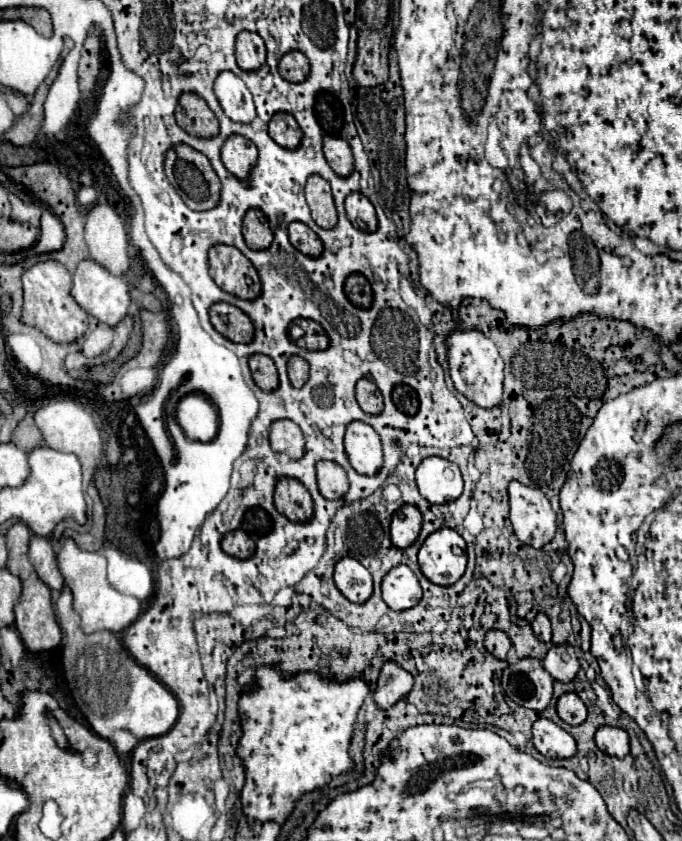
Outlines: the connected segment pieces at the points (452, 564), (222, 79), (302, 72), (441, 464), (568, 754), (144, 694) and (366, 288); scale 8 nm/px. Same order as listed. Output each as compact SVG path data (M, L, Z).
M440 528L424 540L418 552L418 562L422 574L430 582L438 586L452 586L460 580L466 568L466 542L456 530Z
M220 72L214 82L214 94L224 114L240 124L252 124L256 118L256 106L246 84L232 72Z
M288 52L280 60L280 76L288 82L304 82L310 72L310 64L302 52Z
M426 458L416 470L416 484L420 494L432 504L446 504L458 500L462 494L460 468L442 458Z
M538 718L534 722L532 742L546 758L572 758L576 754L574 738L548 718Z
M64 588L54 602L58 622L62 626L62 664L68 688L90 726L102 738L112 738L116 730L128 730L136 740L166 734L178 718L178 702L174 694L144 666L128 654L114 632L100 630L84 634L80 616L72 608L72 592Z
M352 274L348 280L346 280L346 296L352 304L356 306L370 306L370 300L372 300L372 288L370 288L370 282L362 276L362 274Z

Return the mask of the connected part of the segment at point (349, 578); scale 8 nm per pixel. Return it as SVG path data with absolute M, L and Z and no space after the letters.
M342 558L334 570L336 588L346 600L354 604L364 604L372 596L372 576L370 572L354 558Z

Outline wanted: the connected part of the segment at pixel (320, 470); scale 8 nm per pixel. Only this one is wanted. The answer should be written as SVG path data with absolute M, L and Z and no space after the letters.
M318 462L316 474L318 474L320 494L326 500L340 500L350 488L344 468L336 462Z

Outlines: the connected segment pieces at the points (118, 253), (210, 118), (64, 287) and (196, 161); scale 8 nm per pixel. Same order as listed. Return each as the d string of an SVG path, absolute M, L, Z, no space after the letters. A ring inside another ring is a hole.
M98 204L86 218L86 244L90 256L116 276L124 276L130 266L128 230L110 204Z
M182 94L176 108L176 122L194 138L212 138L218 130L218 120L206 102L194 94Z
M56 260L36 262L22 274L24 286L24 310L22 322L28 326L36 326L54 342L74 342L88 330L88 314L76 304L70 294L72 274Z
M180 144L176 148L170 148L168 154L166 154L166 160L164 160L164 170L166 170L166 176L170 180L170 184L176 188L176 192L180 194L180 198L184 200L184 204L192 210L212 210L216 208L216 204L220 202L220 178L216 176L214 168L210 166L210 160L200 154L198 150L186 146L186 144Z

